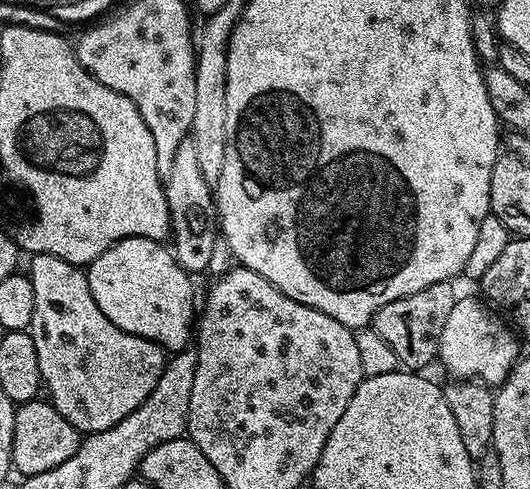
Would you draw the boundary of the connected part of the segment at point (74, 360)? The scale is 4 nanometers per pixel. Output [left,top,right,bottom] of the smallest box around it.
[28,254,166,435]

